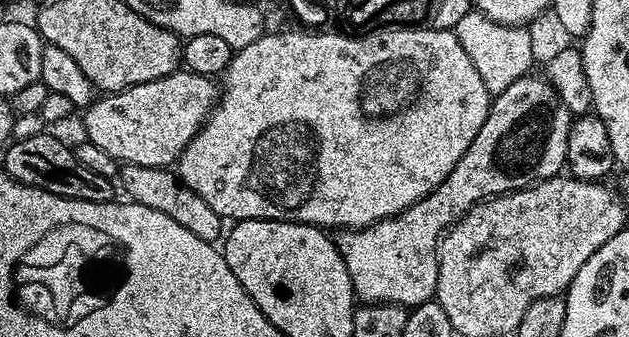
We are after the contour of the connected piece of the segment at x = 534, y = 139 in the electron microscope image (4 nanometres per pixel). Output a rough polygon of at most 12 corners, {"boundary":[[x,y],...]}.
{"boundary":[[541,75],[492,98],[455,171],[336,234],[354,294],[434,300],[446,228],[558,176],[570,113]]}

